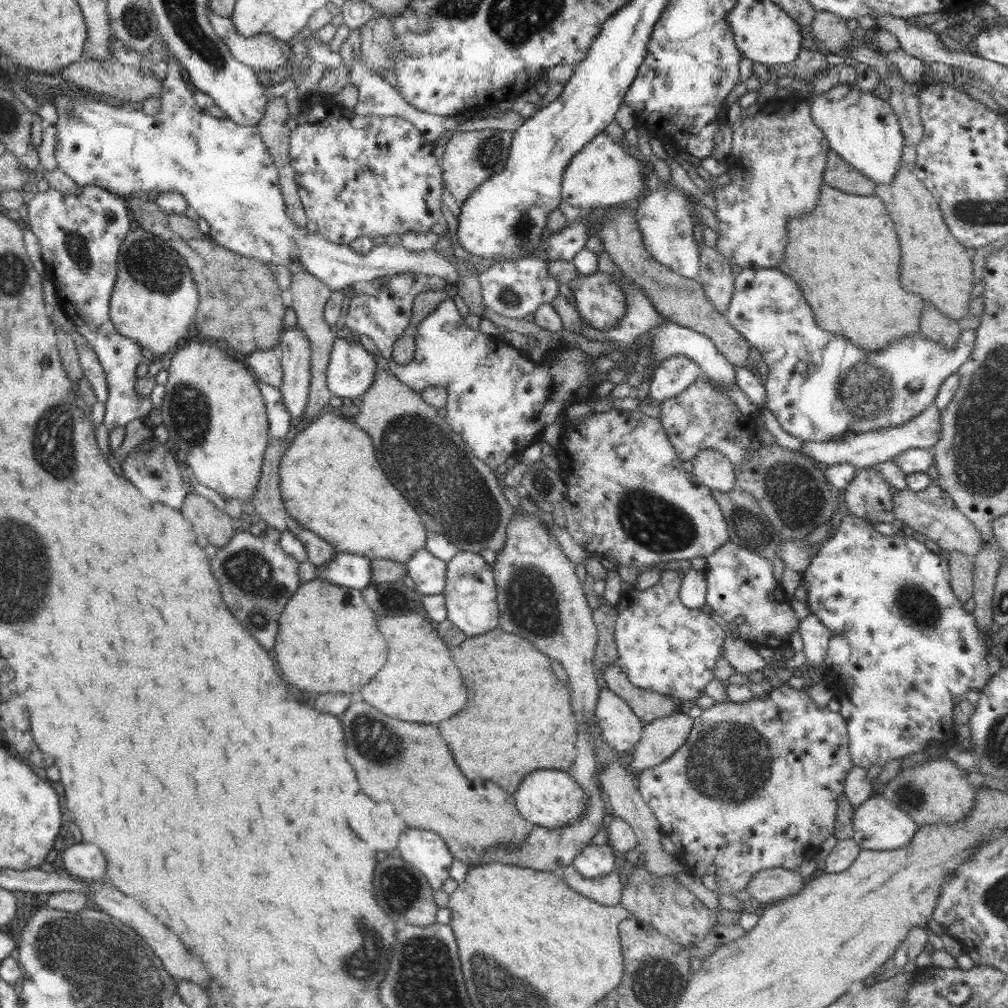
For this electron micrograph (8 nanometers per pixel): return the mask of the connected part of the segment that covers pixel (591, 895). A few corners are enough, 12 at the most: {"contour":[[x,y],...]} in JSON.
{"contour":[[572,866],[558,874],[568,887],[603,906],[620,903],[618,870],[596,879]]}

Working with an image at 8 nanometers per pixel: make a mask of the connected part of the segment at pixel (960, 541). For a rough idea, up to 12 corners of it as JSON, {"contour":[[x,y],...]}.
{"contour":[[898,489],[895,520],[942,550],[976,556],[978,529],[942,490]]}

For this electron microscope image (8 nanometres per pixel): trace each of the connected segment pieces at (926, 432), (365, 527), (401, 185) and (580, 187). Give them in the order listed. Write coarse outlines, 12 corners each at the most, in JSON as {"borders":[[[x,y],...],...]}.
{"borders":[[[931,405],[897,427],[804,441],[824,468],[892,461],[910,448],[933,450],[941,412]],[[338,411],[279,464],[290,518],[407,563],[427,528]],[[300,103],[290,166],[326,240],[428,232],[446,194],[410,121]],[[602,131],[570,160],[562,200],[639,200],[642,162]]]}

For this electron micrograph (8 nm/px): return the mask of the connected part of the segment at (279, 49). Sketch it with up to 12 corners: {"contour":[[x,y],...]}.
{"contour":[[207,12],[214,33],[236,60],[276,70],[292,57],[292,42],[272,35],[244,38],[231,17]]}

